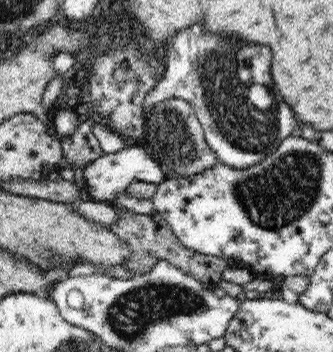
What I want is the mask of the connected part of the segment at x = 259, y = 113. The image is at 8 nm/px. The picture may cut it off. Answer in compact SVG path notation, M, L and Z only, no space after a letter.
M202 25L180 31L170 43L166 75L142 101L142 112L170 98L185 99L200 119L205 140L216 152L218 163L249 169L268 159L294 129L294 113L272 93L268 47L246 45L238 39L204 35Z

